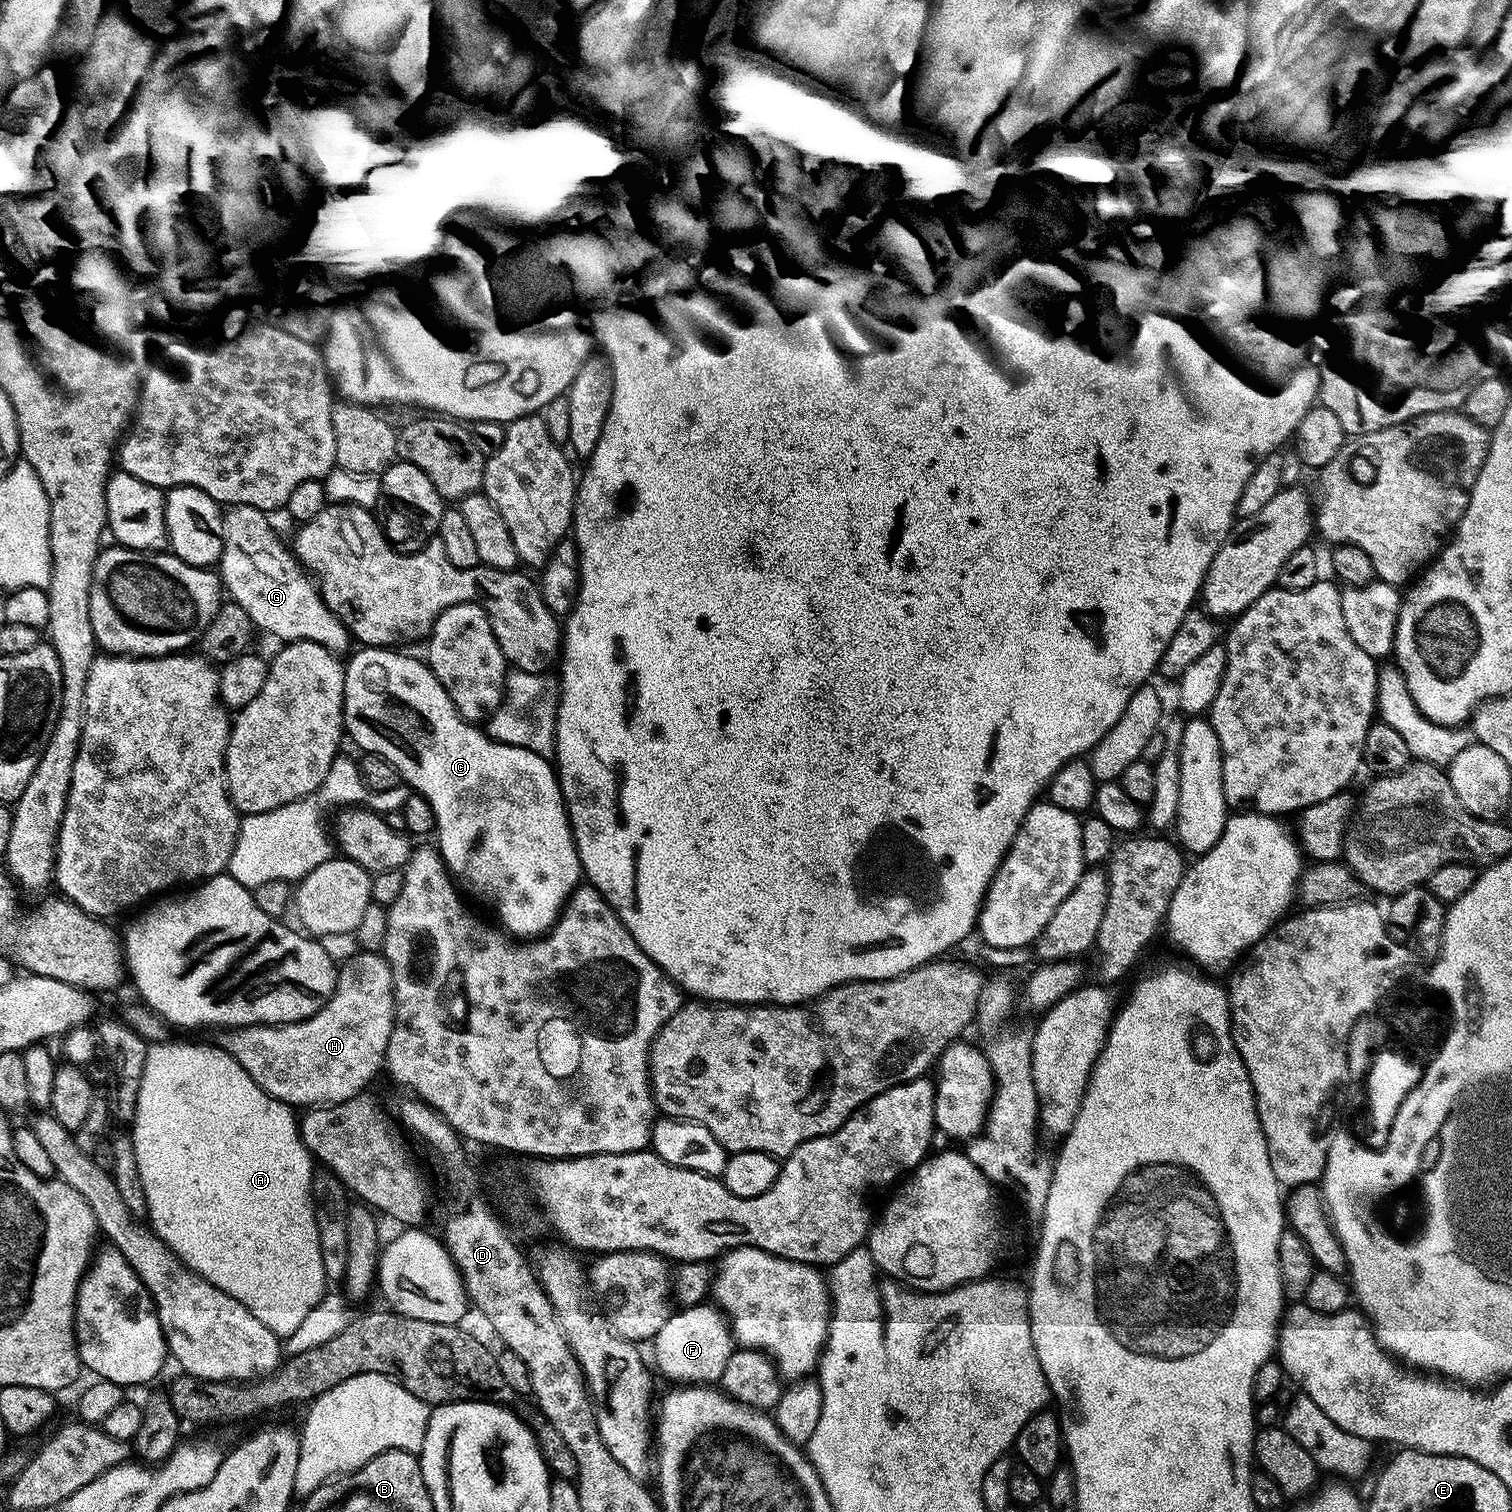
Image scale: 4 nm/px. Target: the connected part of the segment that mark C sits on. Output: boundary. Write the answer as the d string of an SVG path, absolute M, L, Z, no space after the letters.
M361 647L360 652L353 651L344 664L344 730L347 739L353 740L360 747L361 753L380 755L386 763L392 763L394 770L400 775L401 781L415 795L426 798L434 810L436 819L435 843L438 845L440 857L448 867L448 871L462 885L463 891L485 900L496 911L499 927L512 938L539 938L555 924L560 917L560 909L568 902L572 891L578 887L582 880L582 869L576 843L572 837L572 826L568 823L568 812L564 809L564 796L560 793L560 781L556 775L553 761L547 756L539 756L528 749L518 746L500 744L492 740L483 727L463 720L450 702L450 694L438 682L438 678L430 671L423 659L415 660L412 656L403 656L400 650L392 648L366 648Z

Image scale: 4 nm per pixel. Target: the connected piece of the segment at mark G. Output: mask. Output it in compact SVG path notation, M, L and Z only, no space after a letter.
M233 504L224 512L224 550L218 575L230 600L249 615L259 631L261 628L277 636L280 642L318 642L318 646L326 646L331 652L347 653L350 645L347 626L326 606L319 587L301 568L293 549L276 536L277 529L270 526L267 515L254 506Z

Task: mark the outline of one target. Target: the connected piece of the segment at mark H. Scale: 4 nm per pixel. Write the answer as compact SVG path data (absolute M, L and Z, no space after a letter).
M356 950L336 973L334 994L310 1018L293 1024L251 1024L219 1033L219 1047L223 1048L254 1078L258 1087L283 1104L323 1106L346 1102L361 1095L364 1088L385 1067L384 1055L390 1042L392 1025L396 1023L396 999L392 989L392 971L379 951Z

